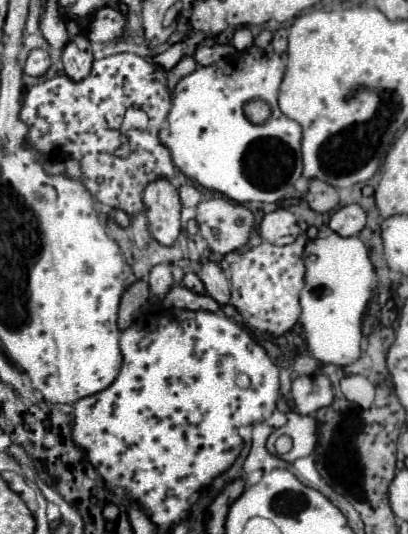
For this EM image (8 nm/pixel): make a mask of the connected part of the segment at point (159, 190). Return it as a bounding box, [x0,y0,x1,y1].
[144,179,180,245]

